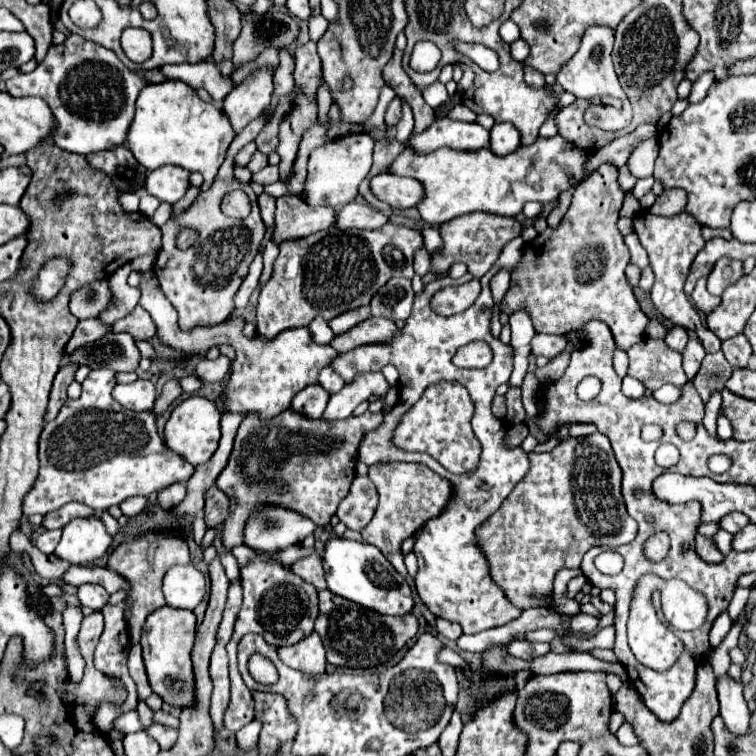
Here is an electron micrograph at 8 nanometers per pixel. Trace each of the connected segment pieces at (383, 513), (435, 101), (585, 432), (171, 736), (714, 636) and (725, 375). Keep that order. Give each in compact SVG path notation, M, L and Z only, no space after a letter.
M392 462L392 464L374 464L370 466L370 480L376 484L380 504L376 508L374 518L366 528L362 528L362 540L366 544L376 546L388 562L402 574L408 576L404 566L404 554L400 550L402 542L410 538L418 528L426 524L426 520L438 516L446 502L452 496L452 484L426 468L424 464L406 464L406 462Z
M436 80L436 82L432 82L430 86L426 86L426 88L422 90L422 96L424 96L424 100L426 100L432 108L436 108L436 106L440 106L440 104L448 98L448 92L446 92L446 86Z
M571 424L569 427L569 436L573 438L585 438L597 431L593 424Z
M152 724L146 732L160 744L162 750L172 748L172 746L174 746L174 740L178 738L178 730L174 730L174 728L166 728L166 726L160 726L160 724Z
M726 612L720 614L720 616L716 618L712 630L710 630L710 644L712 644L712 646L718 646L718 644L726 638L726 634L730 632L730 628L732 628L732 620L728 618L728 614L726 614Z
M722 350L714 354L706 354L702 360L700 372L694 376L692 384L702 396L702 400L708 400L708 396L714 392L714 388L724 388L728 378L732 376L732 366L724 360Z

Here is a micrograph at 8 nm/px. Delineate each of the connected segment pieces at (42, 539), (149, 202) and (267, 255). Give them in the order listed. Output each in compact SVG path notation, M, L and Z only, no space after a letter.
M44 530L36 540L36 548L42 550L44 554L52 554L60 542L60 536L62 536L60 530Z
M147 194L147 196L142 197L140 200L139 211L143 215L147 215L148 218L151 218L159 204L160 201L157 198Z
M270 240L268 246L266 246L266 252L264 252L264 270L262 270L262 276L260 276L260 284L264 284L264 282L270 278L270 274L272 274L272 264L274 264L276 256L278 256L278 246Z

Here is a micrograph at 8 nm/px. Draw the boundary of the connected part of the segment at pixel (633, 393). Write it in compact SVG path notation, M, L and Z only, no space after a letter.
M626 376L626 378L624 378L624 384L622 384L622 392L624 392L628 398L642 398L644 392L646 392L646 388L644 388L638 380Z

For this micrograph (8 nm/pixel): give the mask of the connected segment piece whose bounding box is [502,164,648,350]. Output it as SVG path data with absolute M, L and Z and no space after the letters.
M602 164L590 178L578 184L572 196L572 204L566 216L562 218L560 226L556 230L546 228L536 240L526 244L524 258L518 264L518 268L512 272L512 284L502 302L502 310L506 314L512 314L518 308L524 308L530 314L534 322L534 330L538 334L560 334L562 336L562 334L582 328L590 320L602 320L610 326L616 346L620 350L628 350L634 344L642 342L648 316L640 310L632 294L632 288L628 284L628 278L624 274L630 262L630 252L626 244L622 242L622 234L616 226L622 202L624 202L624 194L618 184L618 168L614 164Z

